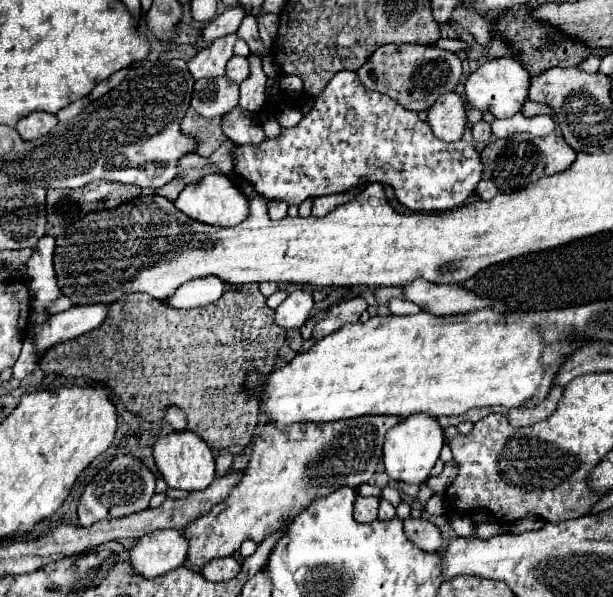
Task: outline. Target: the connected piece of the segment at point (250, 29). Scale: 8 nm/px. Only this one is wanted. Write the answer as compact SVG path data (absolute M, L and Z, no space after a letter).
M245 16L245 18L243 18L237 36L243 38L243 40L249 44L251 54L259 54L261 58L267 54L263 42L261 42L261 38L259 38L259 30L257 30L257 20L255 20L255 16Z

